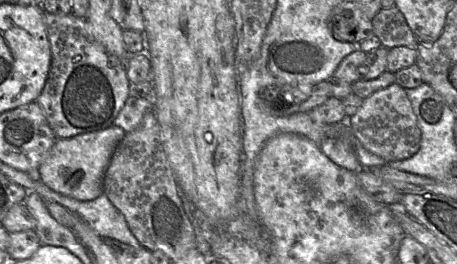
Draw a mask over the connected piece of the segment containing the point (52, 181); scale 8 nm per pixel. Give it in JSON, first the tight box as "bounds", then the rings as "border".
{"bounds":[38,124,125,201],"border":[[[113,124],[103,130],[56,139],[38,167],[39,179],[53,191],[80,201],[97,198],[104,193],[105,171],[114,149],[124,136],[125,131]]]}

